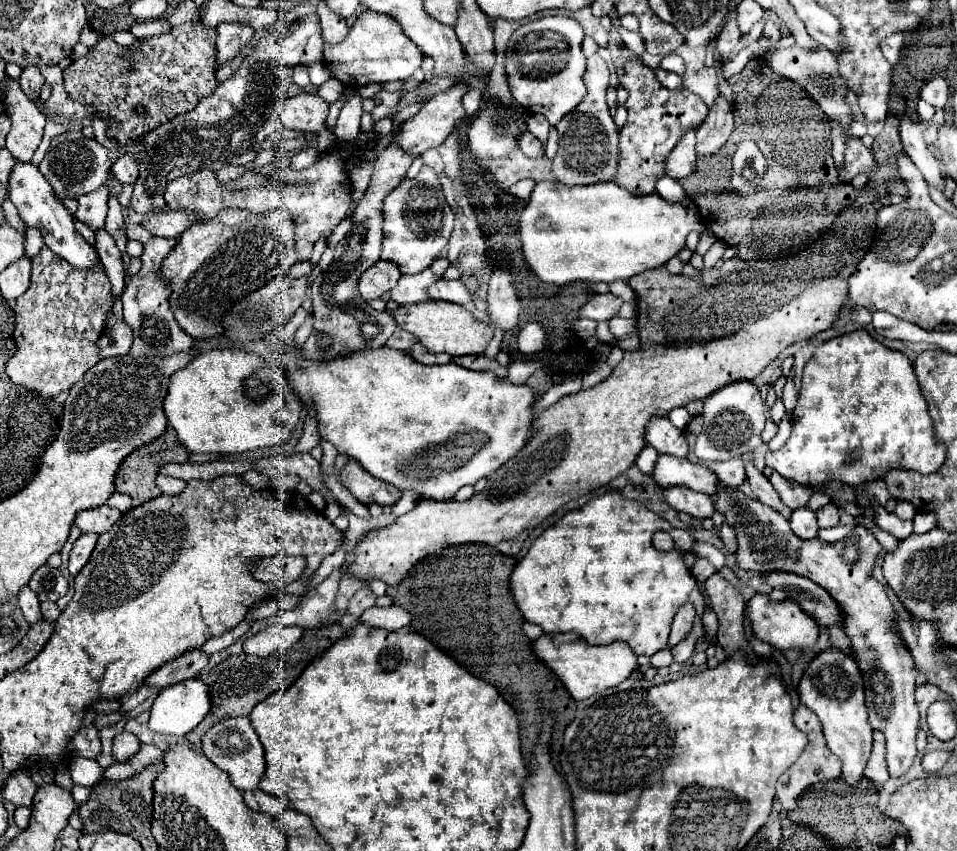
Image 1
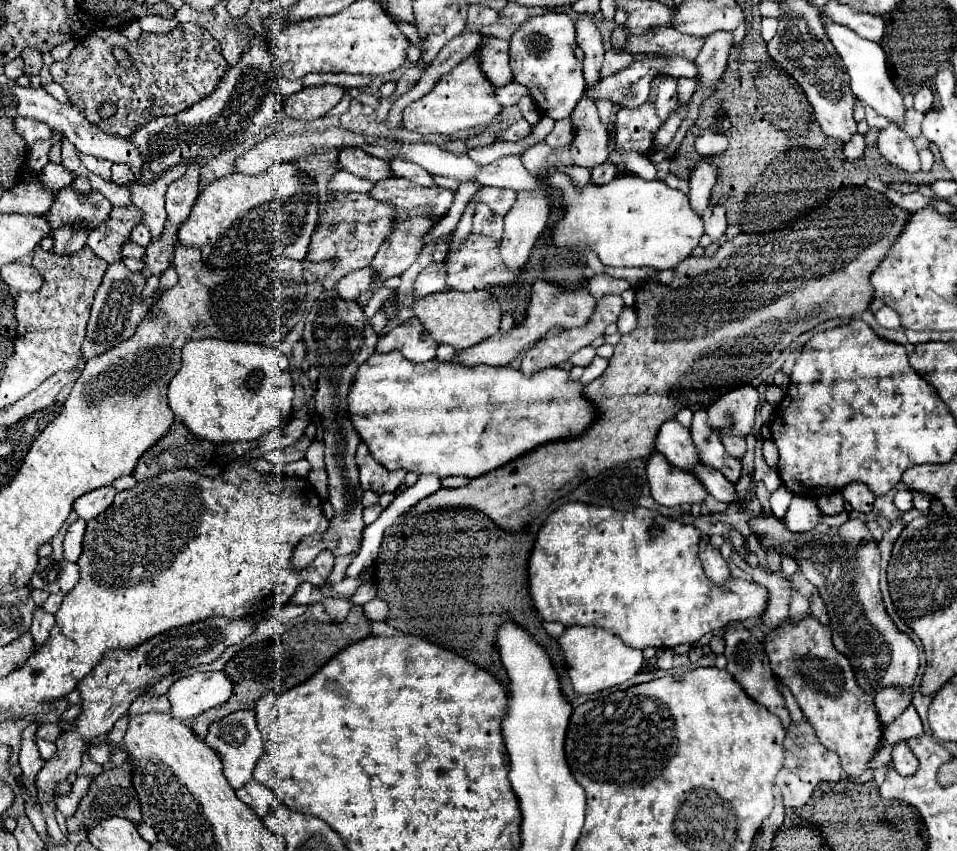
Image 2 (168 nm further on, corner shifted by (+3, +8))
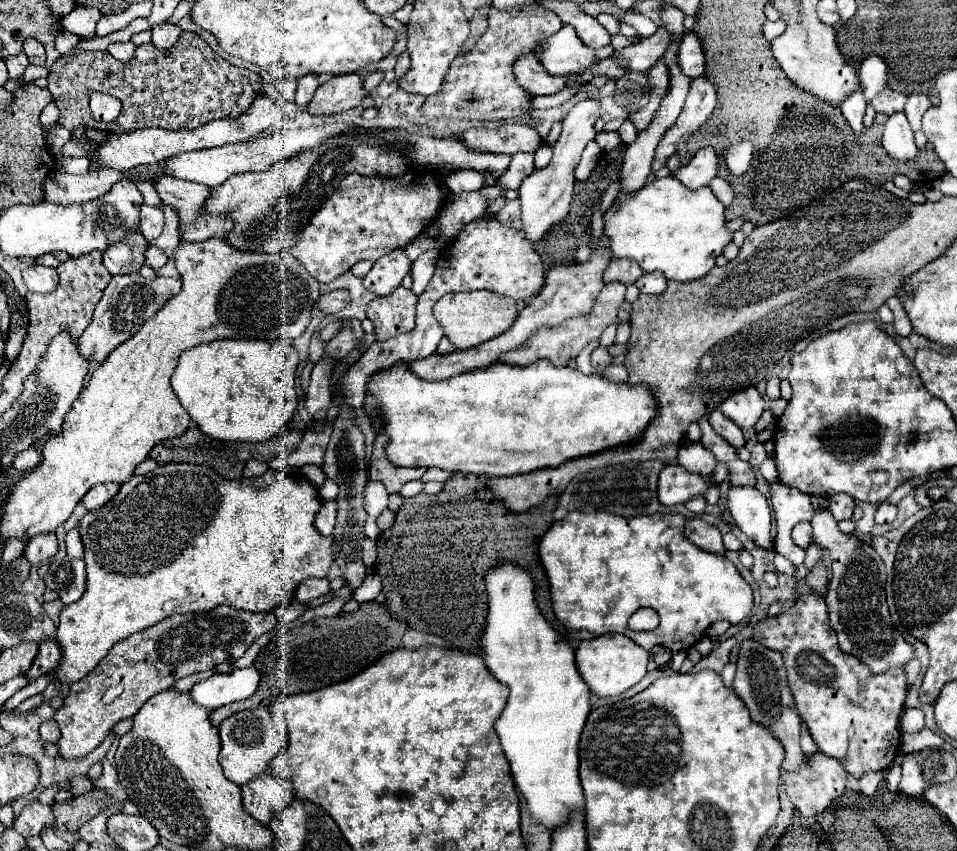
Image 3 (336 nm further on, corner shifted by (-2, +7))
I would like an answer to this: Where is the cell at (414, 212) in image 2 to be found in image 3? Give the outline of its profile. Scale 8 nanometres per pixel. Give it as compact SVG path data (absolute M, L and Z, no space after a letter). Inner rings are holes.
M395 250L375 262L375 266L363 278L363 286L377 296L389 296L397 286L401 286L401 280L409 272L411 260L405 256L405 250Z

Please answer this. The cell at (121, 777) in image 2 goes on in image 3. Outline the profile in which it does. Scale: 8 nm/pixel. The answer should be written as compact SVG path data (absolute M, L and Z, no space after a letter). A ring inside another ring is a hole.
M93 788L89 794L79 798L69 798L63 804L53 804L53 816L55 816L55 828L75 832L83 826L83 822L91 820L95 814L105 810L109 804L109 796L101 790Z

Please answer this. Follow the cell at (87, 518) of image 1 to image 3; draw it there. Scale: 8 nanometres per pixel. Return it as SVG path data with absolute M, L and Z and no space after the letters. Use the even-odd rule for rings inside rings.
M97 484L97 486L93 486L93 488L83 496L83 504L85 504L87 510L101 508L101 506L107 504L107 500L111 500L117 492L119 492L119 484Z

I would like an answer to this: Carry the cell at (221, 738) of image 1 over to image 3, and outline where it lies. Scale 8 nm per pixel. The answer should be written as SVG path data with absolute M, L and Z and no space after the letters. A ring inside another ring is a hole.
M261 706L261 708L255 708L255 710L243 710L243 712L229 716L219 726L219 734L221 734L219 762L225 770L225 776L239 786L243 786L249 780L263 774L267 770L269 762L273 758L277 758L279 752L287 744L287 738L275 728L269 714L271 714L271 710L267 706Z

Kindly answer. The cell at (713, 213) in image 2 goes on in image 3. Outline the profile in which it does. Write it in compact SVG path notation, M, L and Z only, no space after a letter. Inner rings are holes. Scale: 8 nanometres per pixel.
M715 176L715 178L711 180L709 188L715 192L715 196L717 196L725 206L729 206L729 204L731 204L731 200L733 200L733 188L729 186L729 182L727 182L727 180L723 180L723 178Z

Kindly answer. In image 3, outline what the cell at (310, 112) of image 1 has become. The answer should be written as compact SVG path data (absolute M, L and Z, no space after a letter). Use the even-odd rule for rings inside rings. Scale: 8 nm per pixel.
M359 74L333 76L329 82L317 88L313 100L309 102L309 112L315 116L339 114L349 108L359 106L365 100L363 78Z

